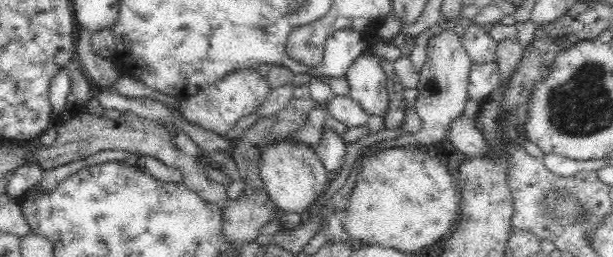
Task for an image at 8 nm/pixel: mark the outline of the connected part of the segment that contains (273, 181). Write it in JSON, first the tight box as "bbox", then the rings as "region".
{"bbox":[259,131,330,214],"region":[[[294,131],[281,141],[261,147],[259,176],[270,201],[277,208],[285,213],[302,214],[306,209],[313,208],[314,201],[328,188],[330,178],[317,155],[316,147],[301,143],[292,137],[293,134]]]}

